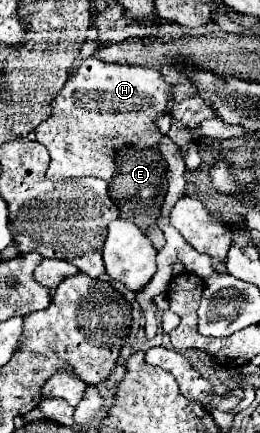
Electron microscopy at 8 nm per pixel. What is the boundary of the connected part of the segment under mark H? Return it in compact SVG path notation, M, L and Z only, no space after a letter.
M88 57L74 77L70 77L62 91L54 99L52 115L36 127L36 141L46 145L50 151L50 169L46 177L52 181L68 177L98 177L110 181L118 171L116 153L124 147L134 149L156 149L162 141L162 133L156 121L166 113L166 105L172 99L172 85L166 83L164 75L154 67L128 67L104 63L96 57Z

